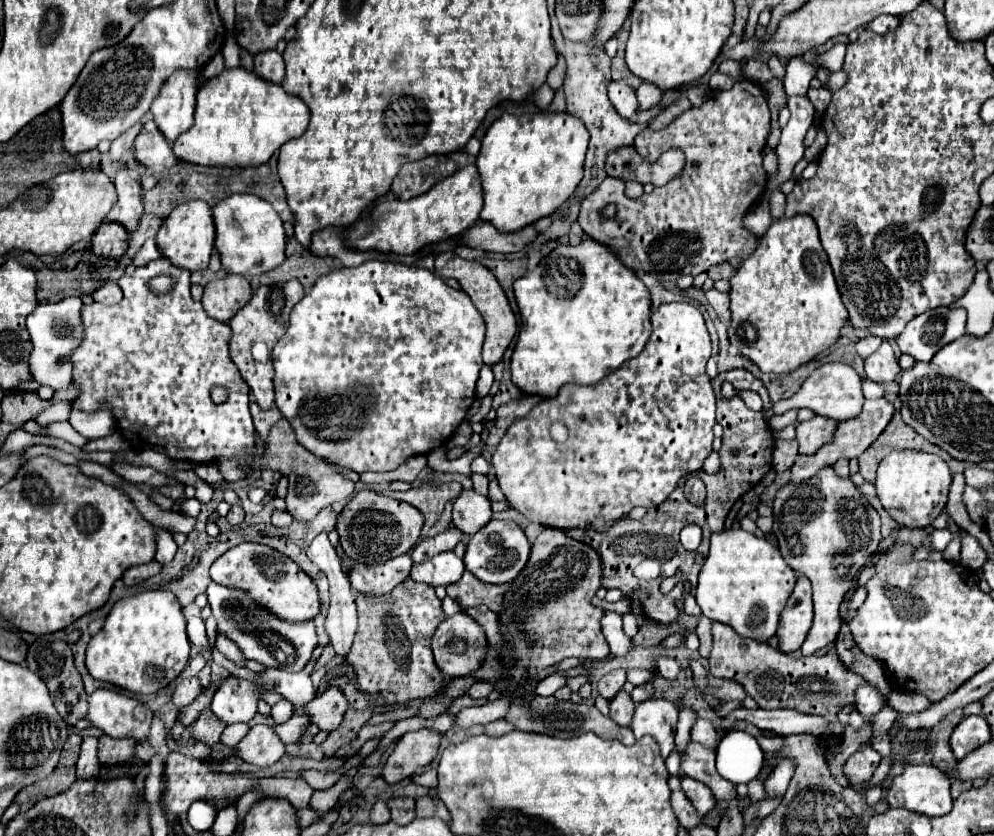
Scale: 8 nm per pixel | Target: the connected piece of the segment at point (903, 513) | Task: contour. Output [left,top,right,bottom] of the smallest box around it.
[877,451,951,529]

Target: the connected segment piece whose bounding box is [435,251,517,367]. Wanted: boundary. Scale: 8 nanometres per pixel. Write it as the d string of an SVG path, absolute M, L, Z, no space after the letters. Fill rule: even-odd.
M441 253L437 259L435 259L435 273L439 277L451 277L455 281L459 281L461 289L469 295L469 299L473 301L473 305L479 309L479 313L483 315L485 319L485 325L487 325L487 335L485 335L485 343L483 343L483 363L493 367L495 363L501 361L505 349L511 345L515 333L517 333L517 319L509 307L509 301L501 289L501 285L497 283L495 275L483 267L481 263L477 261L467 261L467 259L461 259L457 253Z

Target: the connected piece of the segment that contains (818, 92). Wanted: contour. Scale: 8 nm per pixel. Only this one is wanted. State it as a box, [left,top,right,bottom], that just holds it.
[807,87,831,113]

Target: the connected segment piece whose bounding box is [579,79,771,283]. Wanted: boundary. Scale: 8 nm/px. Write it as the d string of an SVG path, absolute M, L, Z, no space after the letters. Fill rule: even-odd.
M743 79L743 81L737 81L729 91L717 91L717 93L713 93L701 107L693 107L693 109L689 109L689 111L685 111L685 113L681 113L677 119L673 119L667 127L663 127L663 129L659 129L659 131L653 131L653 129L643 129L637 137L635 137L635 149L639 151L639 155L643 155L645 159L649 159L649 161L657 161L659 159L659 155L663 153L663 151L667 151L667 149L671 149L671 147L677 147L677 149L683 149L683 153L685 153L685 167L683 167L683 171L681 171L681 175L679 177L675 177L673 181L669 181L667 185L663 185L663 187L655 187L649 195L641 195L639 199L629 199L629 197L625 197L625 183L623 181L615 181L613 177L605 177L603 179L603 183L591 193L591 195L587 195L585 199L583 199L583 203L581 203L581 213L579 213L579 225L581 225L581 229L585 231L585 235L589 235L593 241L597 241L597 243L601 243L601 245L605 245L605 247L611 247L611 251L619 257L619 261L623 263L623 265L627 265L629 269L641 269L641 271L647 271L647 273L651 273L651 275L655 275L659 281L675 281L677 277L681 277L681 275L699 275L699 273L703 273L703 271L707 271L711 265L719 265L719 263L725 263L725 261L729 261L729 259L733 259L733 257L741 257L741 259L745 259L755 247L757 247L757 235L753 235L745 225L743 225L743 219L745 219L745 215L747 215L747 211L749 211L749 207L753 205L753 201L761 195L761 191L763 191L763 187L765 187L765 181L767 181L767 173L765 173L765 169L763 169L763 149L765 149L765 143L767 143L767 137L769 137L769 133L771 133L771 113L769 113L769 105L767 105L767 99L765 99L765 95L763 95L763 91L759 89L759 85L755 85L753 81L749 81L749 79ZM609 203L613 203L615 207L617 207L617 213L615 213L615 217L611 217L611 219L607 219L607 217L603 217L603 209L609 205Z

